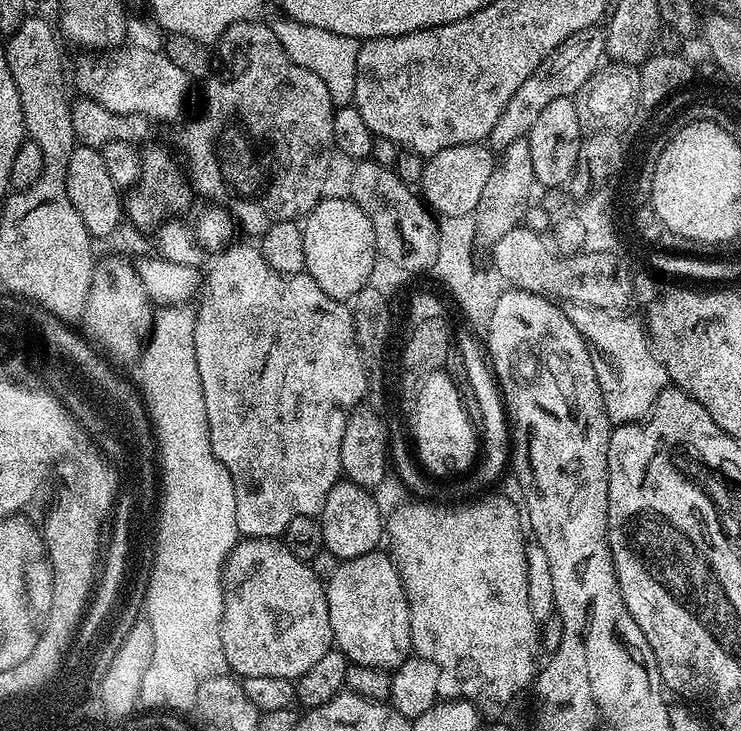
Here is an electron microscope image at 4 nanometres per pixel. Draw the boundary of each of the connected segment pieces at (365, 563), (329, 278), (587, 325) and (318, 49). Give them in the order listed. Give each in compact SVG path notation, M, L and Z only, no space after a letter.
M377 550L362 554L358 558L341 560L334 576L326 580L326 591L335 647L343 652L351 663L395 670L413 655L408 595L404 593L404 583L400 581L396 562L387 551Z
M351 198L344 200L321 199L320 203L303 217L304 245L306 246L306 262L304 263L307 275L311 276L318 286L322 286L324 293L335 300L351 301L353 297L369 285L371 271L378 257L374 226L370 226L370 218L357 206Z
M585 303L573 304L570 315L578 334L588 344L588 353L592 359L595 376L598 378L598 386L602 390L602 402L606 406L606 414L613 425L635 424L643 421L651 413L658 394L666 387L668 372L660 363L643 323L636 320L627 320L624 314L613 314L606 308L593 308Z
M280 16L271 25L275 37L281 42L292 61L323 79L337 107L349 105L356 95L357 60L361 43L352 36L334 34L322 27L307 26L292 17Z

